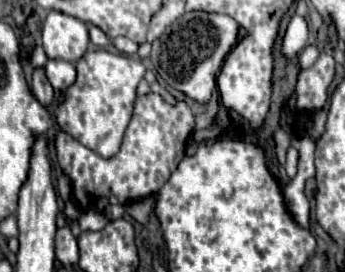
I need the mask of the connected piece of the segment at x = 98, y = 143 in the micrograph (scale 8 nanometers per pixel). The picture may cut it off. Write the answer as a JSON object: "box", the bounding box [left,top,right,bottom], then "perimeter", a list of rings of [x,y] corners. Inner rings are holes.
{"box":[56,49,146,159],"perimeter":[[[96,49],[86,53],[76,63],[76,71],[76,83],[66,91],[66,101],[56,109],[56,121],[60,129],[78,139],[84,147],[90,147],[94,153],[110,159],[120,151],[122,135],[132,115],[136,87],[144,77],[146,69],[136,57]]]}

